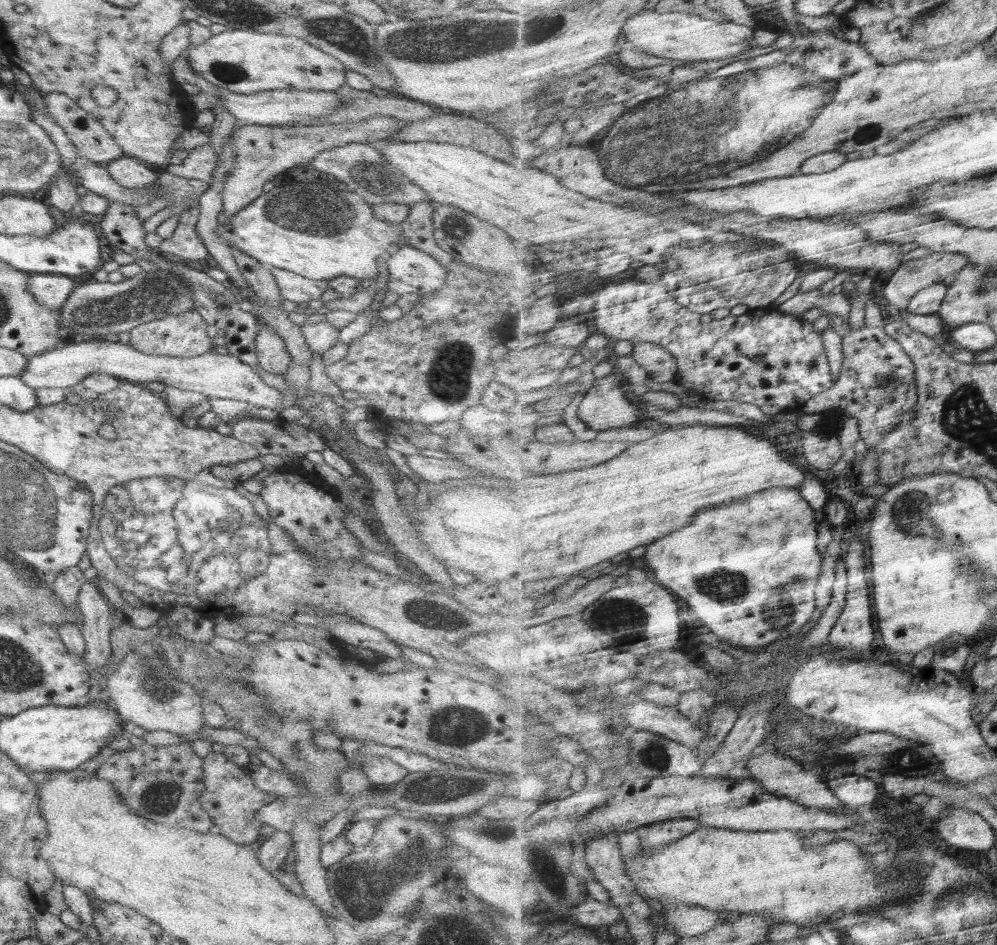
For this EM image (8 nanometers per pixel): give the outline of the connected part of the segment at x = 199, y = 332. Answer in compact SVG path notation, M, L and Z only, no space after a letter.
M187 310L174 316L169 314L164 318L135 326L130 331L128 344L144 354L190 358L206 354L214 348L210 336L206 333L208 325L198 311Z

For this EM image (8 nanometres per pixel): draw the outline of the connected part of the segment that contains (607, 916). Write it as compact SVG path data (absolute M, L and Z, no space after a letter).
M589 898L574 908L572 914L582 925L602 926L606 924L612 926L623 917L623 910L614 905L611 901L602 903Z

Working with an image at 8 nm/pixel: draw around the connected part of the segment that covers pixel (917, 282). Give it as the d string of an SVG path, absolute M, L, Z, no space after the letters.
M949 252L932 253L921 259L912 259L892 276L885 288L885 298L904 314L908 311L912 298L921 290L955 277L971 264L968 254Z

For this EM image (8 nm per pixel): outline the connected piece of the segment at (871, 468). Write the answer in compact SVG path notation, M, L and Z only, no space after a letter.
M886 325L882 327L862 327L858 331L852 330L848 336L843 339L843 350L845 353L845 361L841 373L841 378L833 386L832 389L825 393L814 397L812 401L806 403L804 412L808 414L824 414L831 409L847 409L847 412L862 422L861 434L863 440L868 446L864 461L861 465L860 481L868 494L869 486L874 484L882 484L881 464L882 459L876 453L876 447L881 445L886 436L896 430L898 425L905 418L905 414L913 410L919 401L919 382L917 381L917 364L914 359L906 352L905 346L895 338L892 338L886 331Z

